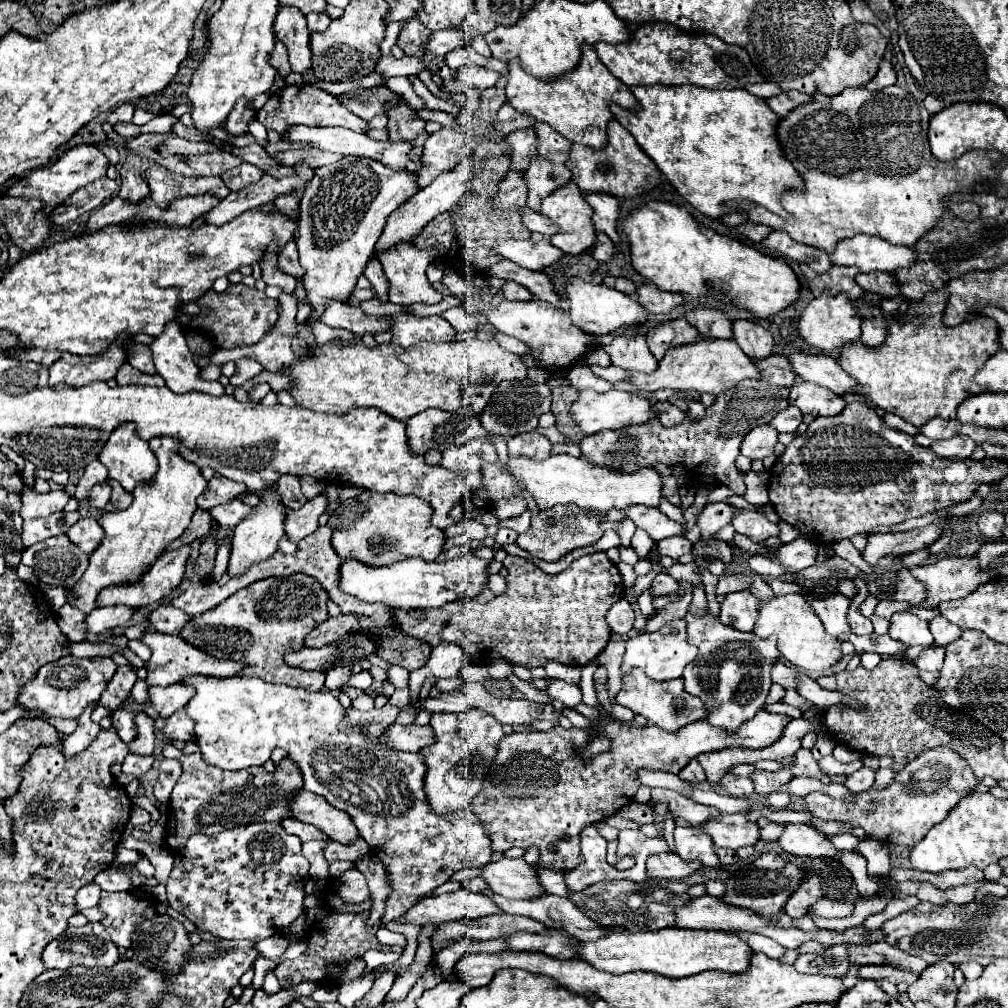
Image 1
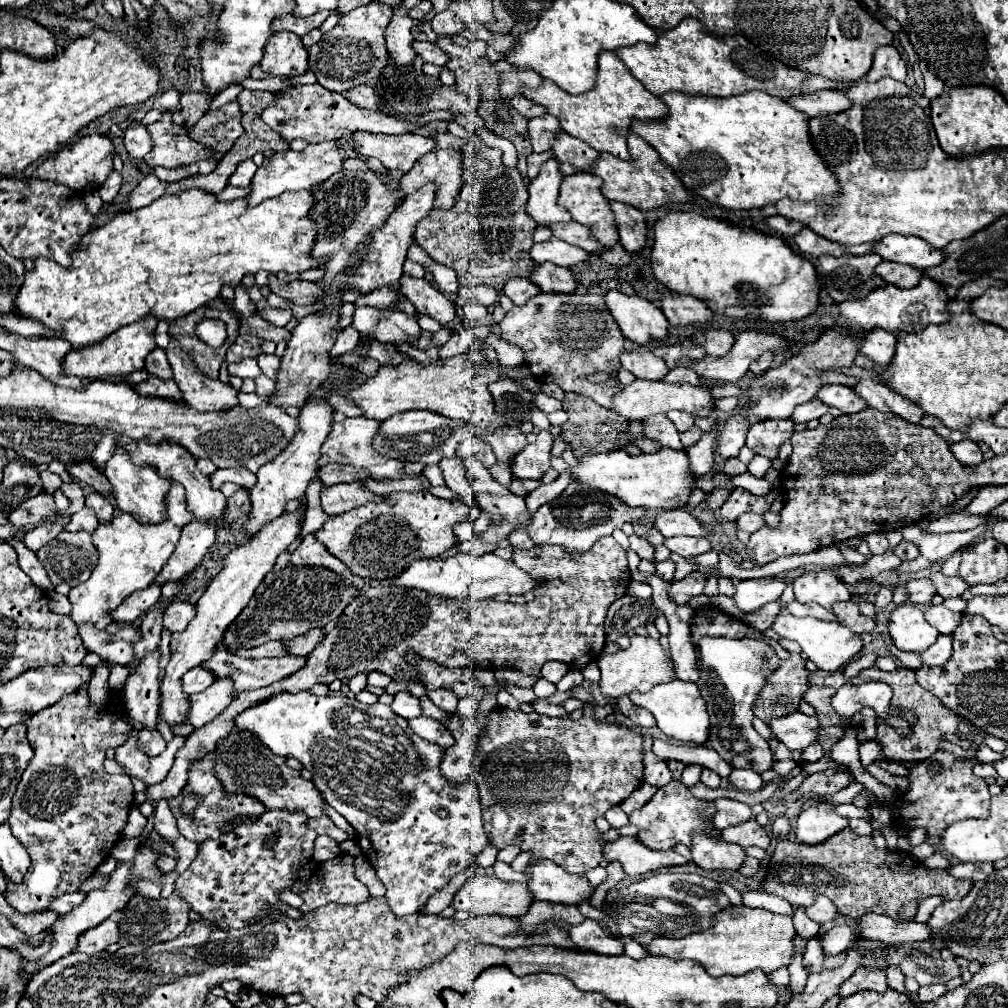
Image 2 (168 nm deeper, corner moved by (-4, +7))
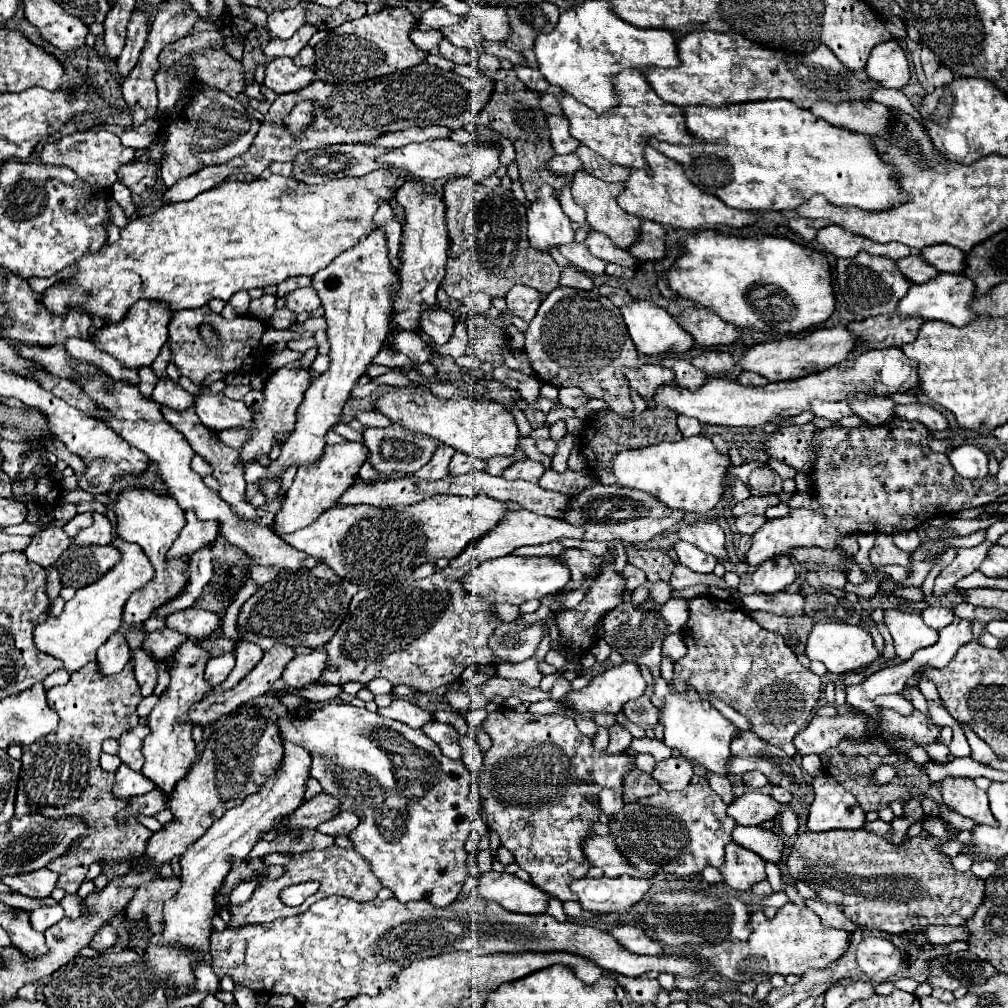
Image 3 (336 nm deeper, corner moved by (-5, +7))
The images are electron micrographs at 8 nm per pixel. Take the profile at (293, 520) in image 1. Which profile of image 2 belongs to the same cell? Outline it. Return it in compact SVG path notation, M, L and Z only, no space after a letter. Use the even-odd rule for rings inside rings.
M351 482L351 484L335 484L329 488L323 488L323 510L329 516L337 516L343 514L347 510L353 510L361 504L369 504L369 502L377 502L383 496L369 492L367 488L363 490L361 482Z

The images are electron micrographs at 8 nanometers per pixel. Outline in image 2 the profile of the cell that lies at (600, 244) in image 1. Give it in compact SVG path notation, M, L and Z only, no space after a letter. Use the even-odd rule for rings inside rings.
M615 244L613 248L609 248L607 252L601 254L601 258L613 266L627 266L631 262L631 256L627 254L627 250L621 244Z

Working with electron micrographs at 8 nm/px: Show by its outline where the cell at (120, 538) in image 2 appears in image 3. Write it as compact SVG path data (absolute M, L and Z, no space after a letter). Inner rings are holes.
M116 536L112 546L118 548L118 552L122 554L122 560L114 568L110 568L100 580L78 590L76 596L66 602L60 616L48 618L46 622L36 626L34 642L38 650L64 660L64 666L68 672L76 672L94 660L96 650L120 628L122 608L126 600L130 598L130 594L142 588L144 584L148 584L150 578L154 576L154 566L144 554L144 550L138 548L138 544L128 544L126 540Z

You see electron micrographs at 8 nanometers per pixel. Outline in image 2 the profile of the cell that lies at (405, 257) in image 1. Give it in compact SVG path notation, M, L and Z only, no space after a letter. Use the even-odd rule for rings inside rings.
M401 278L401 294L415 306L417 312L435 318L441 326L447 326L455 318L455 304L449 302L435 286L425 278Z

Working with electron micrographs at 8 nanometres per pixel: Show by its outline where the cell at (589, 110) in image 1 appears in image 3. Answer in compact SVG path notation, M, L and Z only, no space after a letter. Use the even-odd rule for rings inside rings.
M622 70L612 76L614 90L618 96L618 106L610 108L604 114L596 114L586 104L580 104L576 98L568 96L566 92L558 94L560 106L564 116L570 122L570 134L586 144L596 154L604 156L612 164L620 164L626 168L646 168L644 162L644 146L650 136L664 140L668 144L694 144L694 136L686 132L682 108L664 102L648 84L648 80L640 74L640 70Z

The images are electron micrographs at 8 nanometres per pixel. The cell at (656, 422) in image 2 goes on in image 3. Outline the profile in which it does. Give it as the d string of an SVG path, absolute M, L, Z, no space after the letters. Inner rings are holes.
M556 288L542 300L524 336L524 352L542 382L558 388L576 386L588 396L604 400L620 416L630 416L634 412L630 384L622 374L622 368L636 368L638 352L626 332L620 310L608 298L600 296L598 288L588 292Z

